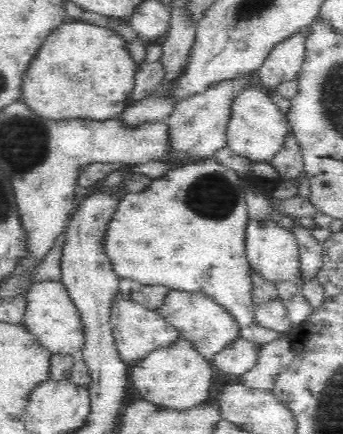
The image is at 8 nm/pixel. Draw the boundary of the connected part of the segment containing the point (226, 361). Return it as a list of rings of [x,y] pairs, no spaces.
[[[238,338],[208,361],[215,371],[238,377],[256,362],[259,348],[260,346]]]

